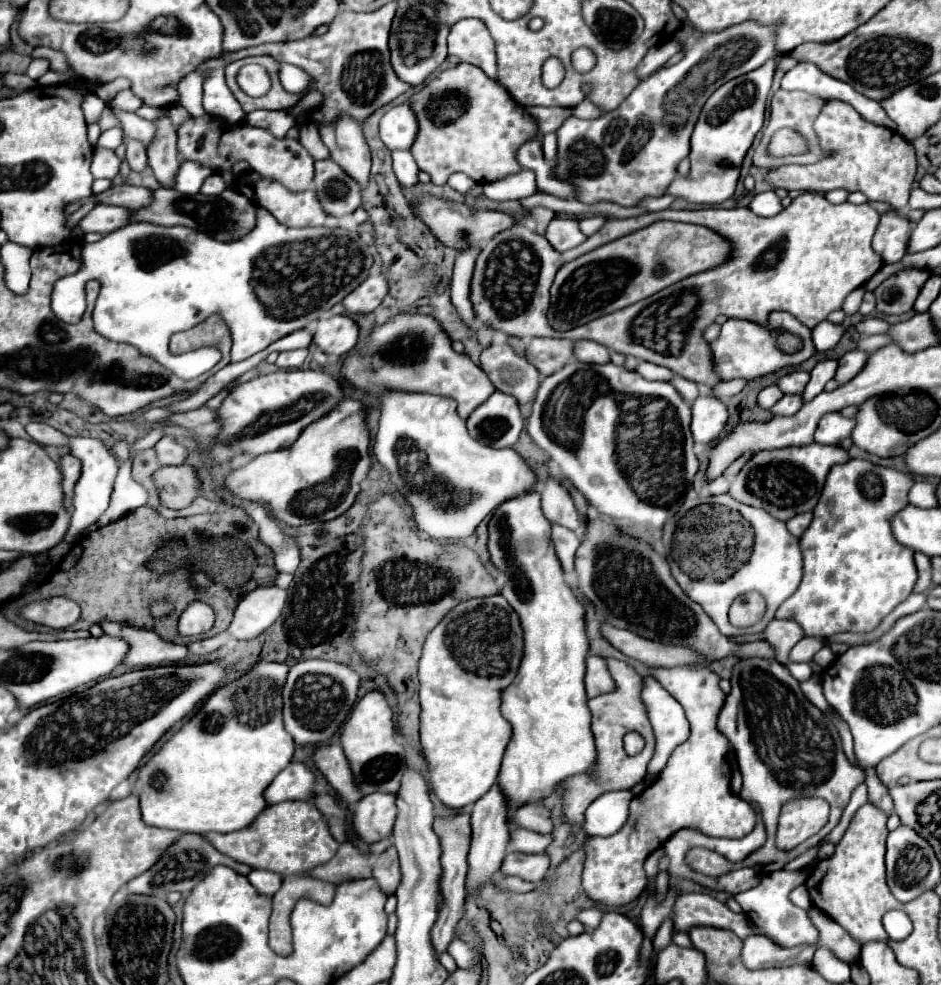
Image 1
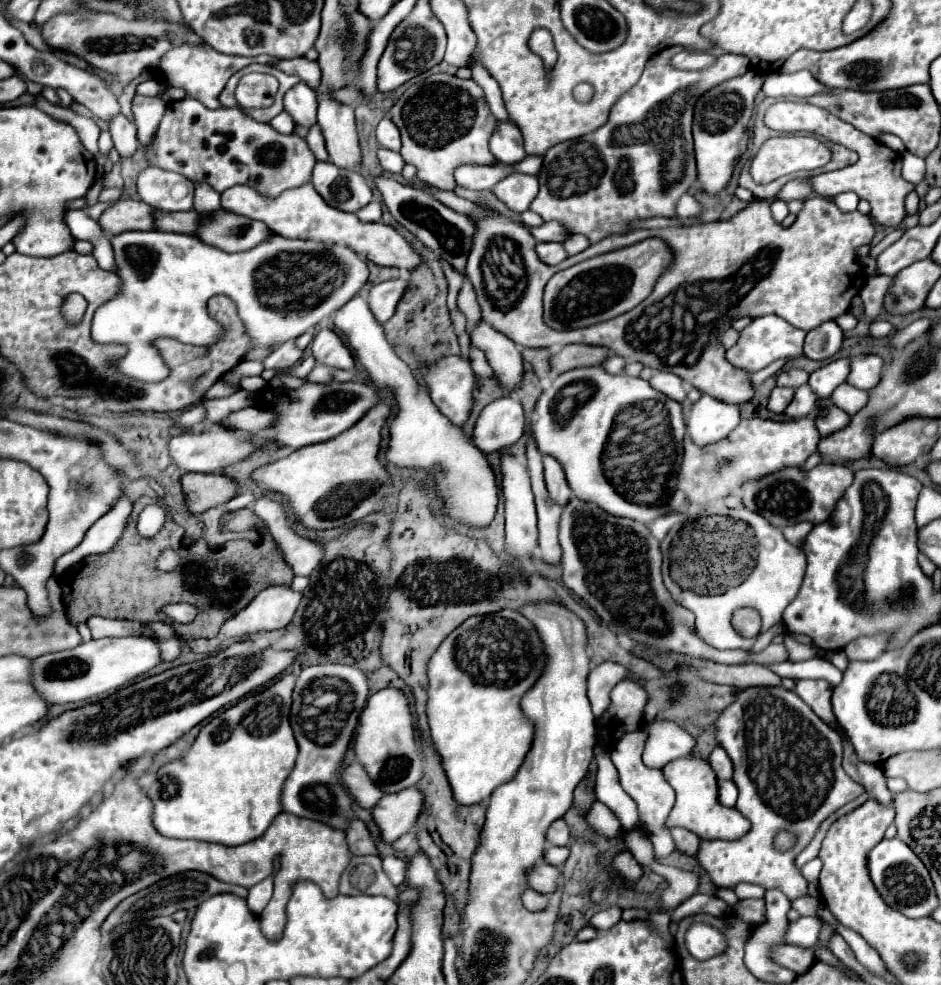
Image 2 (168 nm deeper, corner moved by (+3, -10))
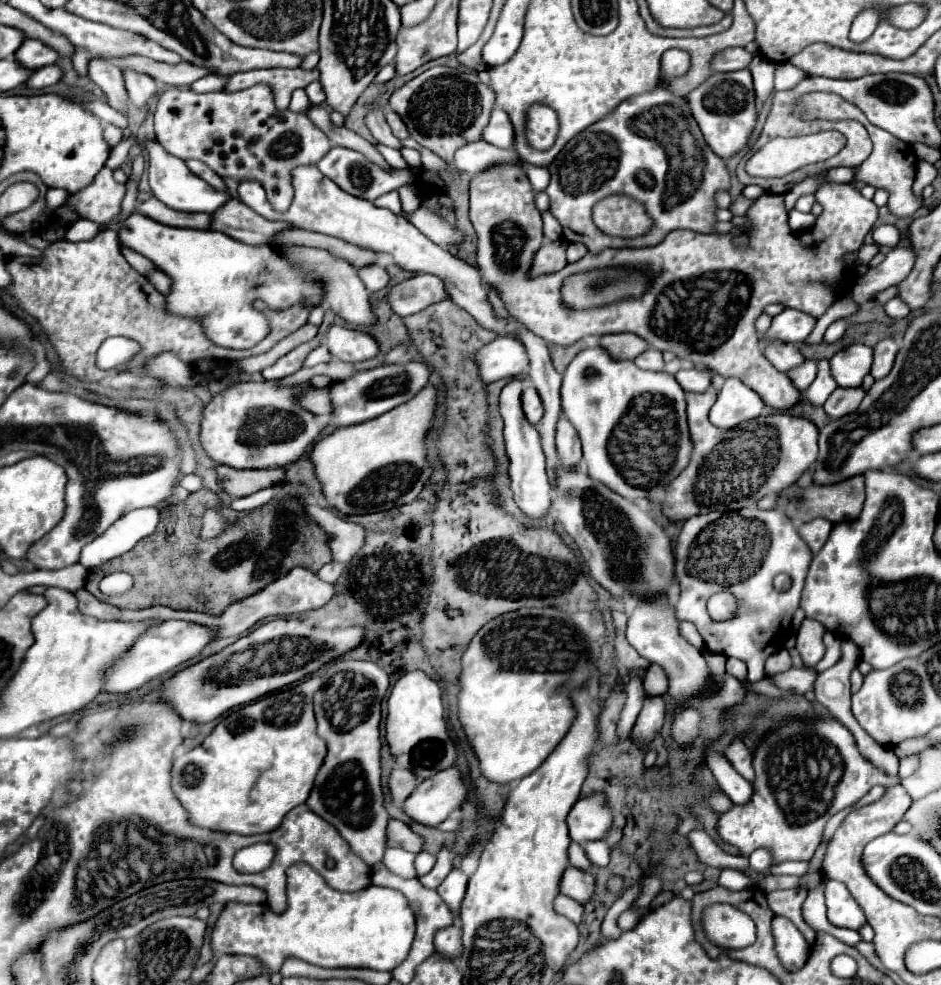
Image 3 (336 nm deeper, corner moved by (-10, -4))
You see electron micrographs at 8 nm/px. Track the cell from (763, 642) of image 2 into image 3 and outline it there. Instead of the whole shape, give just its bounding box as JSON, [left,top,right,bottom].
[727,659,747,683]

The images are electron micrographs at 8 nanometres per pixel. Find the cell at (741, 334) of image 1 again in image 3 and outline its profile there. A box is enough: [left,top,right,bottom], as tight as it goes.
[761,309,815,343]

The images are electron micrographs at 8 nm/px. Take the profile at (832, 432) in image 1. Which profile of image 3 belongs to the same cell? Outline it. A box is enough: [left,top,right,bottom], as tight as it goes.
[825,387,865,419]

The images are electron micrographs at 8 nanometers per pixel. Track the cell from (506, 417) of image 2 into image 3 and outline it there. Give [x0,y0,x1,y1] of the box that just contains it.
[521,387,545,425]

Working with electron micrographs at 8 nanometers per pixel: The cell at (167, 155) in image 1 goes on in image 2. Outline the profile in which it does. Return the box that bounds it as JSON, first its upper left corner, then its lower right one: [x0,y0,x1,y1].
[132,95,166,149]

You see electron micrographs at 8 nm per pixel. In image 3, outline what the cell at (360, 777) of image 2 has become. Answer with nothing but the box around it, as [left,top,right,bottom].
[389,767,419,805]

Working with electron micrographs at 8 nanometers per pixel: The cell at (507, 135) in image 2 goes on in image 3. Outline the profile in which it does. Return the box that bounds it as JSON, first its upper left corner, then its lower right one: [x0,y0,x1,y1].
[483,109,513,149]

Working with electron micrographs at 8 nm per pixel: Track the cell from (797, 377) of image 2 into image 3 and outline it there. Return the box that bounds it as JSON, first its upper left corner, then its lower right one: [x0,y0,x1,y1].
[763,341,805,373]

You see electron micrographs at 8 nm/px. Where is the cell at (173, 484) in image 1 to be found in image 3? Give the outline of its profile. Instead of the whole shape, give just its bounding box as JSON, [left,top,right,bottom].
[217,465,285,497]

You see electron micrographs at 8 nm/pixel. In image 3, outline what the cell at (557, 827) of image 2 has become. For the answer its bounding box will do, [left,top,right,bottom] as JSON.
[567,791,613,843]

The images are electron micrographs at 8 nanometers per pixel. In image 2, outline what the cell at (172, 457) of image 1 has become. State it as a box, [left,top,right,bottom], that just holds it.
[168,423,254,473]

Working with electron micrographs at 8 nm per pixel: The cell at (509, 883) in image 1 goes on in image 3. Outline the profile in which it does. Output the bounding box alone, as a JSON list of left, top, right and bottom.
[555,895,583,923]

